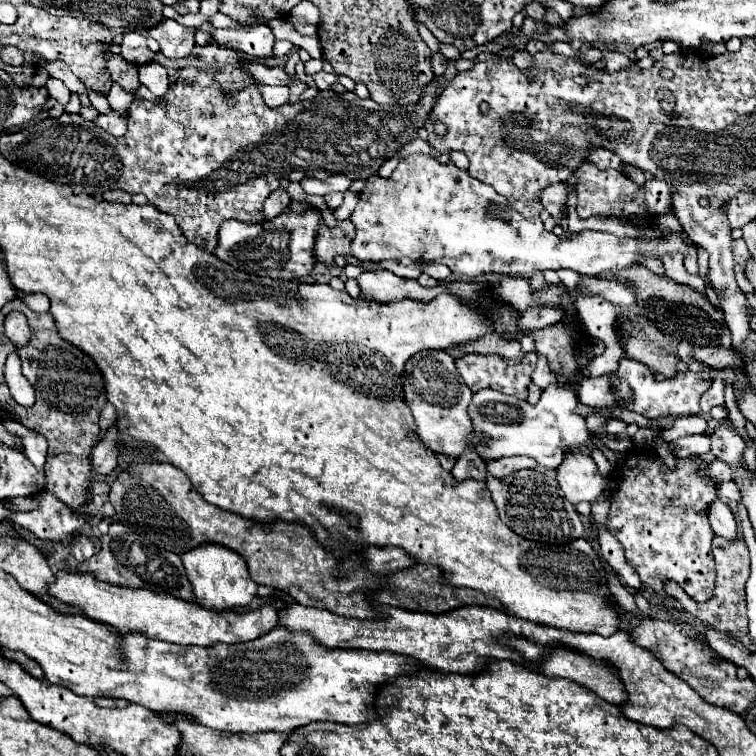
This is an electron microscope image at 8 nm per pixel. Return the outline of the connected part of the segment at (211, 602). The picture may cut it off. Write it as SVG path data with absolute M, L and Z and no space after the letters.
M200 545L182 555L182 563L186 567L188 581L192 585L196 603L210 611L230 611L234 607L246 607L256 597L258 585L250 579L246 561L220 545Z

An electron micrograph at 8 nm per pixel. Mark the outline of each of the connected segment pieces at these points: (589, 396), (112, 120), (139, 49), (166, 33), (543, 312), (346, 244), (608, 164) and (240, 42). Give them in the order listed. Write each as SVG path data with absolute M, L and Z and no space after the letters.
M606 375L582 377L580 379L580 403L590 407L607 408L624 423L636 423L638 427L648 427L648 419L618 405L611 393L610 380Z
M110 111L108 115L98 115L94 119L94 125L102 127L112 137L122 137L126 133L126 117L120 117L118 113Z
M139 31L126 32L120 47L120 55L132 65L146 65L154 59L154 53L147 47L146 37Z
M164 19L160 25L150 29L150 37L160 43L160 53L168 59L188 57L194 47L194 27L180 25L172 19Z
M538 305L532 309L526 309L526 313L522 313L520 319L520 329L522 331L530 331L530 329L542 329L548 327L552 323L558 323L564 319L564 311L562 309L552 309L550 305Z
M350 219L346 221L338 221L336 227L328 227L326 223L320 223L318 235L316 235L316 261L320 263L332 263L338 255L346 257L352 255L350 243L354 237L356 227L352 225Z
M596 149L588 153L588 161L592 161L598 169L622 169L624 163L620 161L620 157L616 157L612 151L608 149Z
M266 25L252 27L230 27L230 29L212 29L210 37L224 47L246 53L256 59L272 59L274 57L274 35Z

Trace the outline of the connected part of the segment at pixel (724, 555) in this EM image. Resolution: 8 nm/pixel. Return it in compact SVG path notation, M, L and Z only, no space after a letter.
M714 537L712 541L714 553L716 553L716 593L712 595L712 599L704 601L704 603L696 603L692 597L688 597L684 593L684 589L676 583L666 583L664 589L670 597L674 597L676 601L682 603L682 607L692 613L696 619L706 621L706 625L736 637L736 639L746 639L748 635L748 617L746 617L746 595L744 595L744 583L748 579L750 573L750 559L748 559L748 549L746 543L742 539L738 541L728 541L724 537Z

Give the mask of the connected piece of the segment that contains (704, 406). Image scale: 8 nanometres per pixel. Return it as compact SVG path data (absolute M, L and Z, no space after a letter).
M714 379L712 387L700 399L700 408L704 413L708 413L712 407L722 405L722 403L724 403L724 387L722 387L722 381Z

